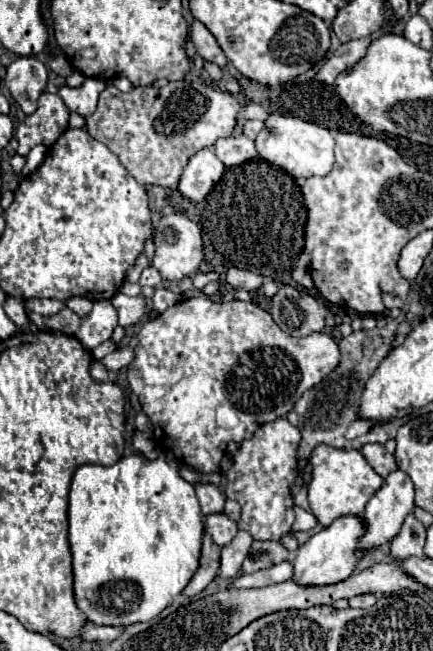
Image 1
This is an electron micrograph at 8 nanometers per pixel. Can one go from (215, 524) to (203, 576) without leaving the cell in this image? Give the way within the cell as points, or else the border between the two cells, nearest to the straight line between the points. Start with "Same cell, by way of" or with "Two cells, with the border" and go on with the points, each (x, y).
Two cells, with the border (204, 530), (207, 530), (211, 534), (213, 541), (220, 548), (222, 548)

